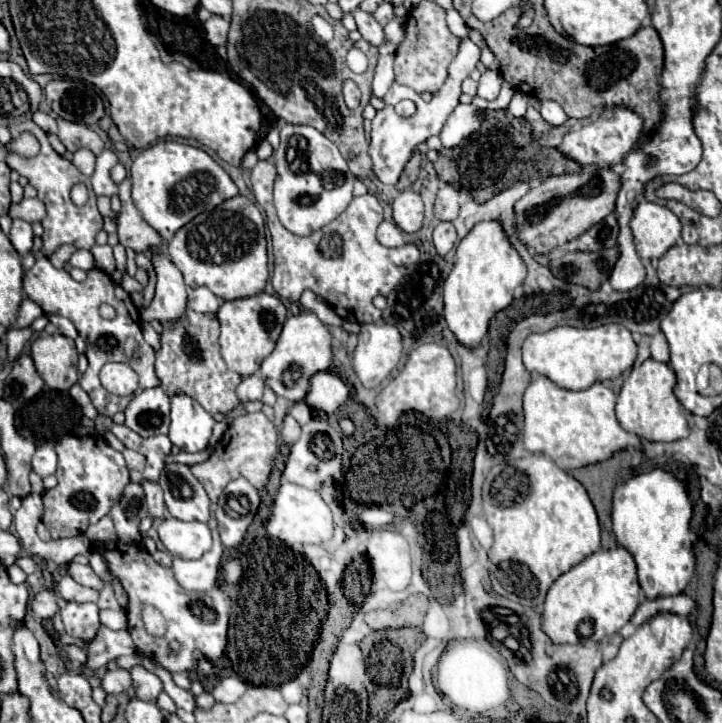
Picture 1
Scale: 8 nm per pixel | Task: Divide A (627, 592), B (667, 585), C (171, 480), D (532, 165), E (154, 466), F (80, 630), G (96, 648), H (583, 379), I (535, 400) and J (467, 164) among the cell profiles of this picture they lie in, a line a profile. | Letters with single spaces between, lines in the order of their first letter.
A
B
C
D J
E
F
G
H
I

